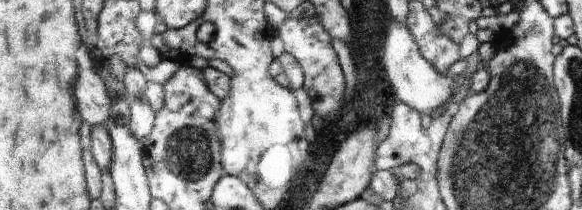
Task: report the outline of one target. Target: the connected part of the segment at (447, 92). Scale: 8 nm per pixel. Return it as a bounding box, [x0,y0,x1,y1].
[384,20,468,117]

